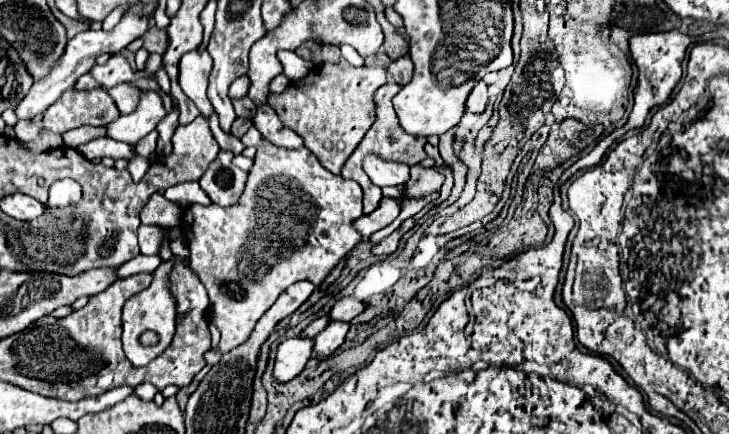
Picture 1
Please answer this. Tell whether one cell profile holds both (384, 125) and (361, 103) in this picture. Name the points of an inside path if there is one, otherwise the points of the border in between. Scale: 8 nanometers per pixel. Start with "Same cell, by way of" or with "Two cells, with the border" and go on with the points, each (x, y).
Two cells, with the border (341, 174), (342, 167), (344, 167), (350, 155), (362, 142), (368, 129), (374, 124), (374, 95), (387, 82)

